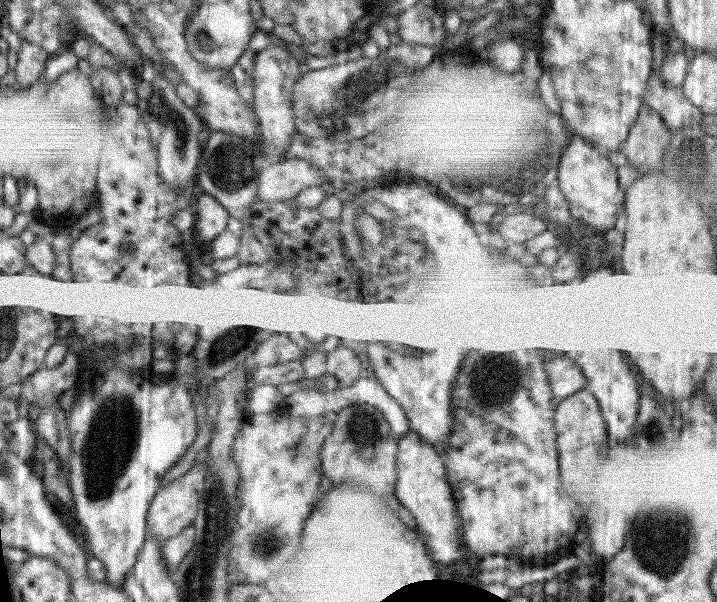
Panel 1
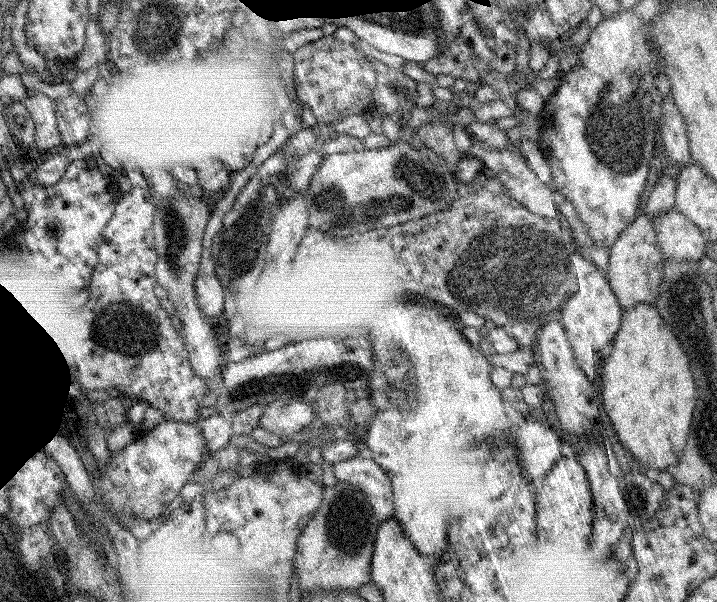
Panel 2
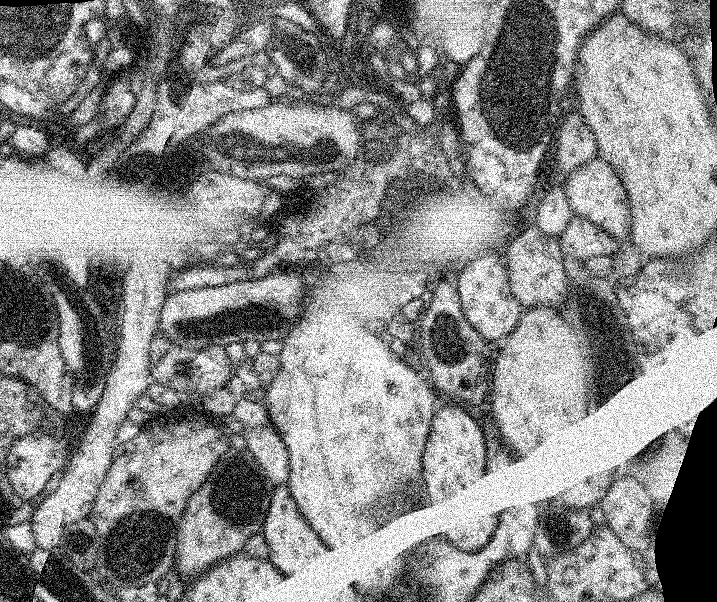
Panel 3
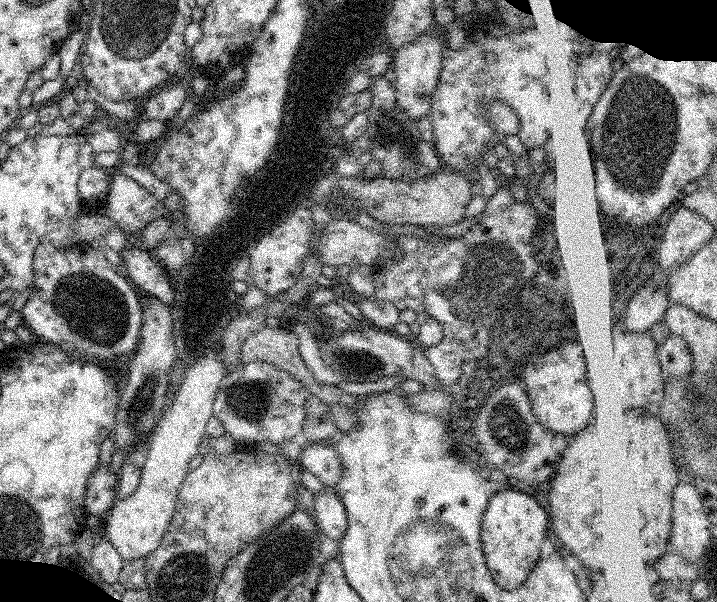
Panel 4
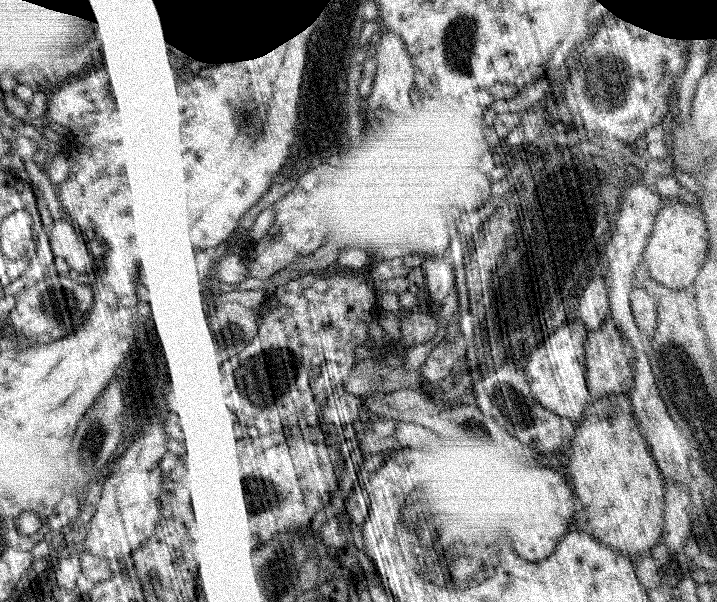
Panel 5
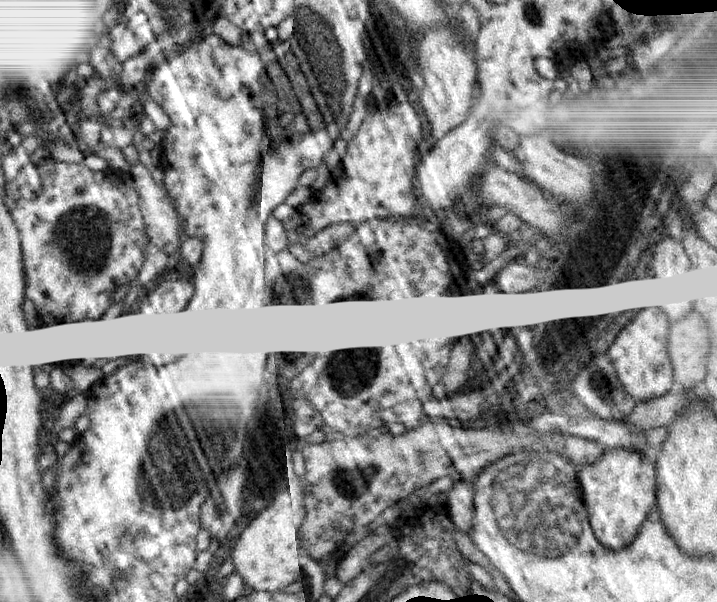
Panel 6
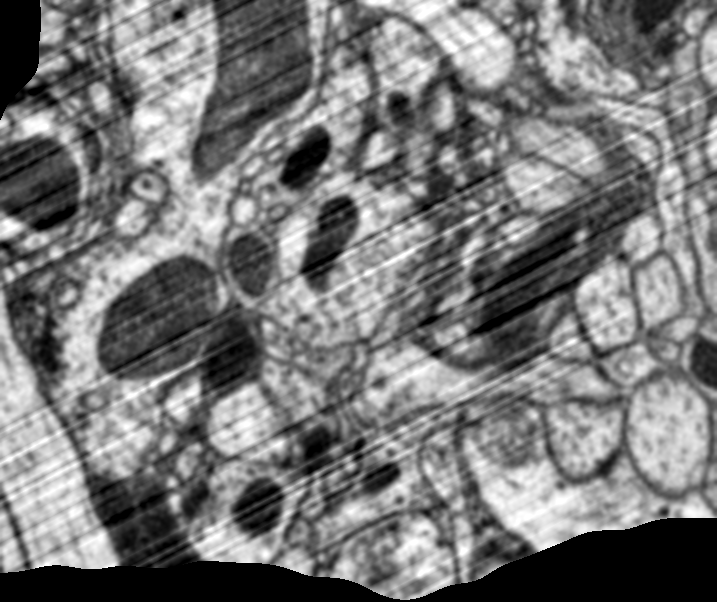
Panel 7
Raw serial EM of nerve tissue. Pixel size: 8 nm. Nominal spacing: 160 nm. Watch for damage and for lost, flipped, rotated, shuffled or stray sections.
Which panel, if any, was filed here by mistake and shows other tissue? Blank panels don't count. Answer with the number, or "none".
none

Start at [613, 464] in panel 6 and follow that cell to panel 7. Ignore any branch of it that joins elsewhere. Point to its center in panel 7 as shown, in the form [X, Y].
[581, 439]

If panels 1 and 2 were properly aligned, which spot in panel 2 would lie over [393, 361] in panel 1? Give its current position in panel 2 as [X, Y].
[384, 429]

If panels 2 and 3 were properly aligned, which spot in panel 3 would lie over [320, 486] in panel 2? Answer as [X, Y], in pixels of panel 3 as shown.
[211, 439]

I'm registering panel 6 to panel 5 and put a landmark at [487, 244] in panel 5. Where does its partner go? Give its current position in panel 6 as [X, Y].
[548, 192]

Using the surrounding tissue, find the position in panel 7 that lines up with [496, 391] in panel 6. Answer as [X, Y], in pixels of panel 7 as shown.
[461, 307]

